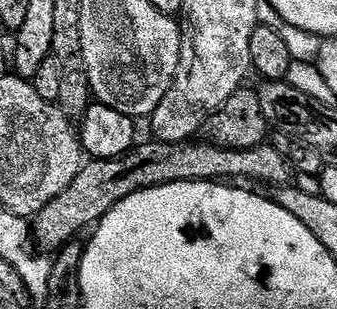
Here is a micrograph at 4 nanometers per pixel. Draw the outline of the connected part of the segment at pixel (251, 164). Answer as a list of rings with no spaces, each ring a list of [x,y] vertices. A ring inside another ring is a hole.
[[[205,140],[148,141],[134,145],[128,154],[118,158],[98,158],[86,161],[81,167],[79,176],[71,180],[68,188],[55,200],[51,200],[47,208],[43,208],[36,214],[31,226],[36,245],[45,252],[60,251],[61,247],[68,246],[70,242],[81,236],[77,234],[83,233],[85,229],[88,231],[96,227],[97,223],[107,216],[107,212],[111,212],[115,204],[127,200],[127,196],[135,192],[143,192],[147,188],[159,188],[163,184],[250,178],[253,182],[266,182],[270,188],[276,188],[290,185],[294,181],[295,169],[292,163],[280,155],[272,144],[247,150],[228,150],[222,146],[214,146]]]

